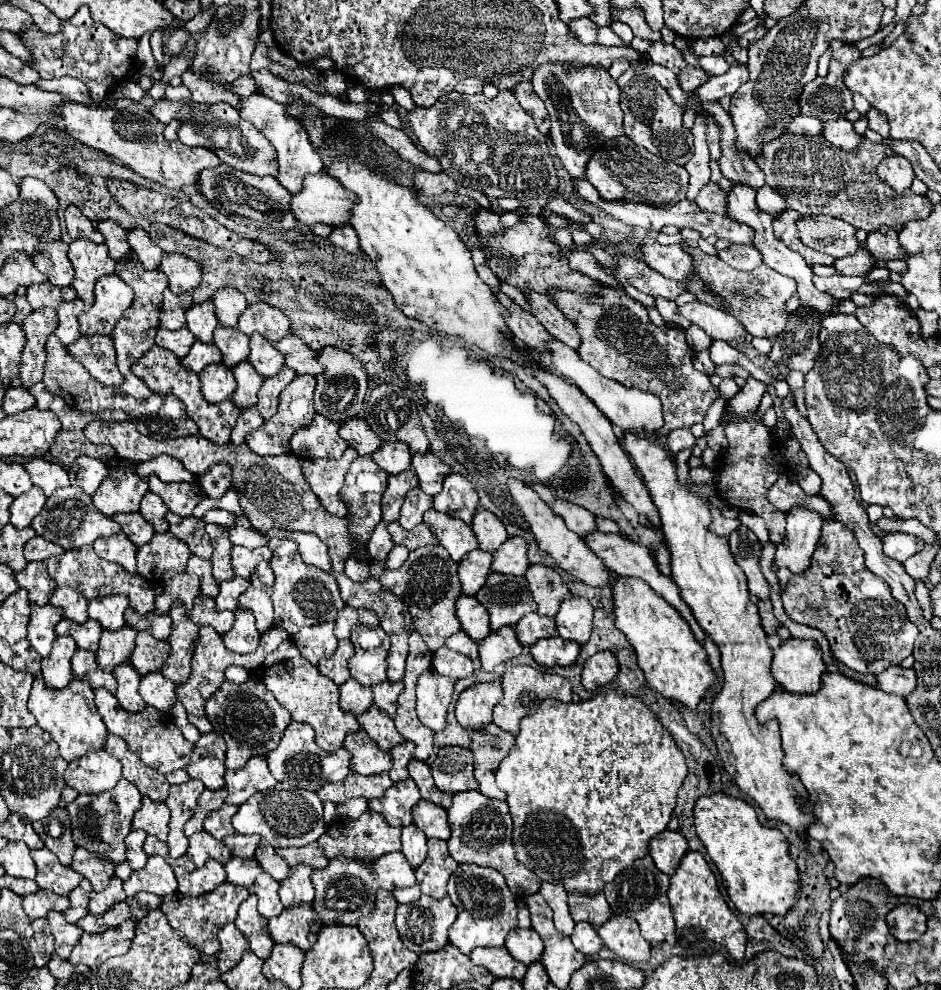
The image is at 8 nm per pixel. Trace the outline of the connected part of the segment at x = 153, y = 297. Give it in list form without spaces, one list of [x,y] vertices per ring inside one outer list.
[[[130,250],[130,254],[126,254],[126,258],[122,258],[122,262],[116,262],[116,276],[120,280],[124,280],[134,290],[132,306],[122,314],[122,318],[116,322],[116,326],[112,330],[112,340],[116,346],[116,354],[118,354],[116,364],[118,364],[120,372],[124,374],[124,382],[134,382],[130,386],[130,394],[134,398],[148,398],[148,396],[152,396],[152,390],[138,376],[134,376],[130,366],[146,350],[150,350],[154,346],[154,336],[156,336],[156,330],[160,326],[158,316],[160,316],[160,308],[162,308],[162,292],[168,288],[168,278],[162,270],[144,270],[144,266],[140,264],[134,250]]]

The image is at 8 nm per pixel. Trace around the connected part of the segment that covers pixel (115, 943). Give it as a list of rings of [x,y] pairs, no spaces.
[[[122,922],[122,926],[110,928],[102,934],[86,934],[84,932],[80,942],[74,946],[68,962],[98,968],[108,958],[126,954],[132,944],[132,938],[134,938],[136,924],[138,922]]]

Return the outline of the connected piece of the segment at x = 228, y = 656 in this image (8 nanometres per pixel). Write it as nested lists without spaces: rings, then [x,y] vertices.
[[[202,626],[200,638],[198,638],[198,642],[196,642],[194,656],[192,656],[192,672],[190,672],[190,678],[188,678],[182,686],[176,686],[176,696],[178,696],[178,700],[184,704],[184,708],[186,708],[186,712],[188,712],[188,720],[190,720],[202,734],[210,732],[212,726],[210,726],[208,718],[204,716],[204,702],[206,702],[206,700],[220,688],[220,684],[224,682],[224,670],[226,670],[226,666],[238,664],[238,666],[246,666],[248,670],[258,668],[258,666],[262,666],[262,662],[264,662],[264,652],[266,652],[266,654],[274,652],[274,650],[280,646],[280,642],[286,640],[286,638],[288,638],[286,630],[270,628],[270,630],[266,630],[266,632],[262,634],[262,638],[260,638],[260,648],[258,648],[254,654],[234,654],[234,652],[226,650],[226,646],[224,646],[224,642],[222,642],[222,636],[220,636],[212,626]]]

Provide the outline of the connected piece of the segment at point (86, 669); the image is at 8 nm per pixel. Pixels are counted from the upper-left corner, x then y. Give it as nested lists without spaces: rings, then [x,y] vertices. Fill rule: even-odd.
[[[76,650],[74,658],[72,658],[72,670],[76,678],[84,678],[90,682],[90,686],[96,688],[106,688],[108,692],[116,694],[116,678],[110,672],[104,672],[98,662],[96,656],[90,654],[88,650]]]

